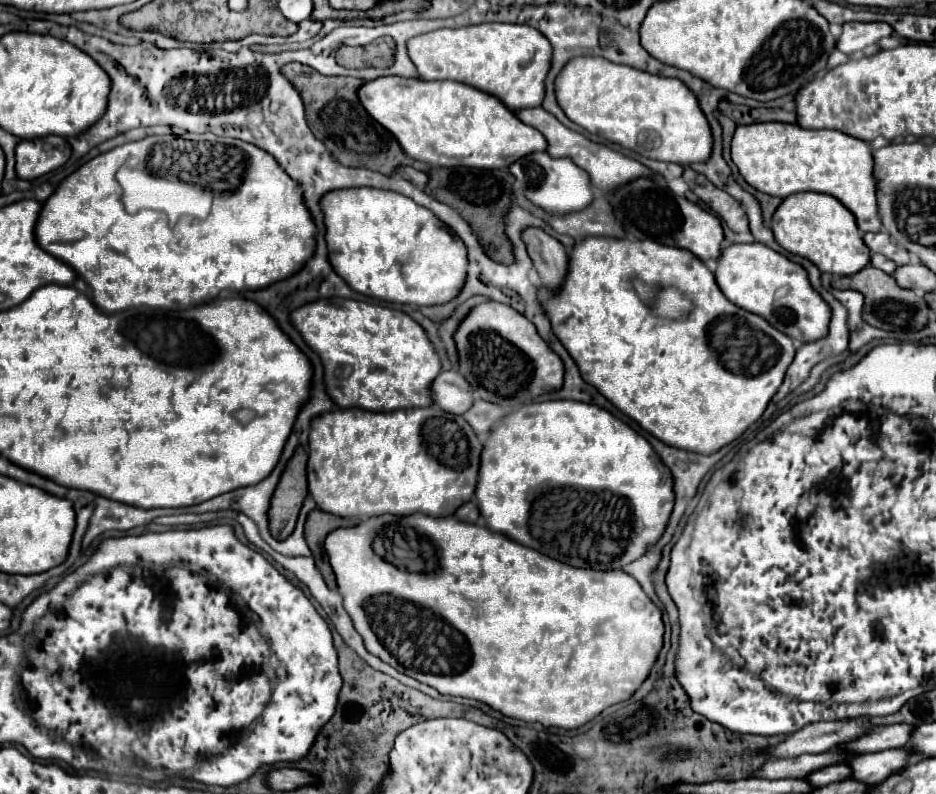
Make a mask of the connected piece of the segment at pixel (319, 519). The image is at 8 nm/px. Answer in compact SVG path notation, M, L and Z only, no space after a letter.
M314 510L310 512L308 520L306 520L306 530L304 530L304 536L306 536L306 542L312 550L312 556L314 556L314 562L320 570L320 574L324 576L326 584L330 586L330 590L336 590L336 576L334 576L334 570L328 562L328 554L324 550L324 540L330 532L338 530L338 528L352 528L352 526L358 526L358 518L340 518L340 516L334 516L334 514L326 514L322 510Z

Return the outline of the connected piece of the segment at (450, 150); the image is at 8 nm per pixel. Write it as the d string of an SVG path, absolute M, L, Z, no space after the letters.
M382 76L366 82L358 90L366 112L390 130L402 150L420 162L432 166L468 166L468 168L508 168L526 154L546 152L546 138L522 120L494 96L458 84L452 80L426 82L420 78Z

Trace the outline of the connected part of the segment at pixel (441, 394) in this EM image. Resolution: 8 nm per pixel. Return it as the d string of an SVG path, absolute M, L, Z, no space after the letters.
M450 370L442 372L434 384L432 384L434 404L438 404L442 410L450 414L464 414L470 410L470 404L474 404L474 392L470 390L470 384L462 374Z

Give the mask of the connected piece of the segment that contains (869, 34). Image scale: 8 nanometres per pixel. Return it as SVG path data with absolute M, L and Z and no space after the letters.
M848 22L842 26L842 34L836 42L836 48L846 54L856 54L872 44L878 44L882 38L892 34L894 34L894 28L886 22L870 22L870 24Z

